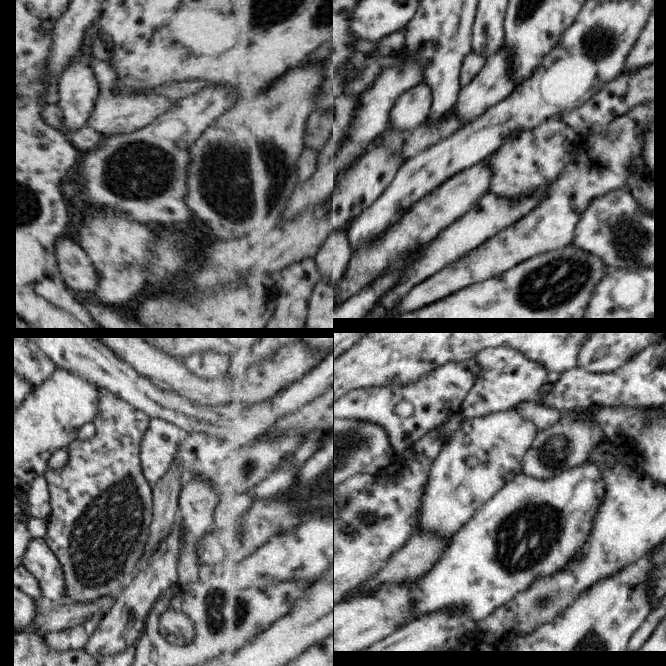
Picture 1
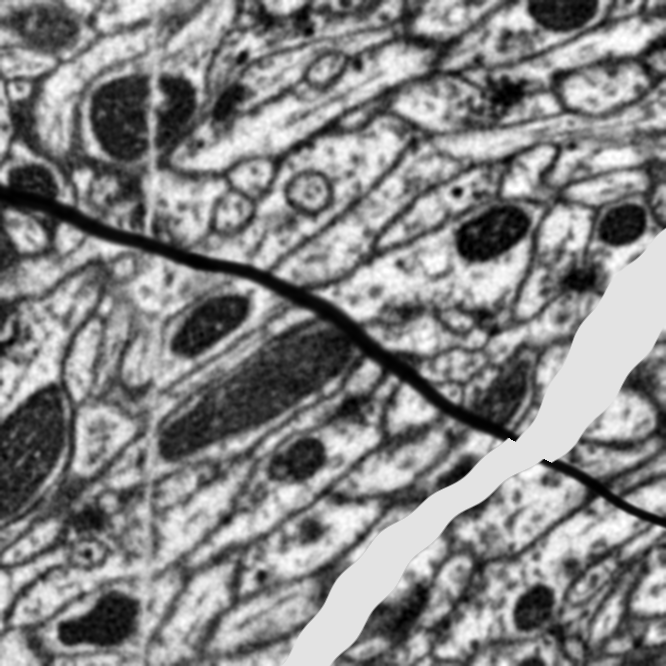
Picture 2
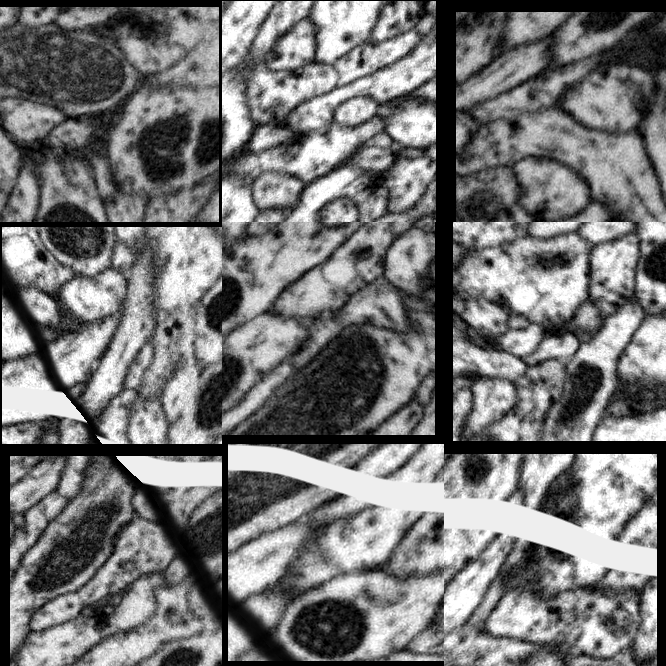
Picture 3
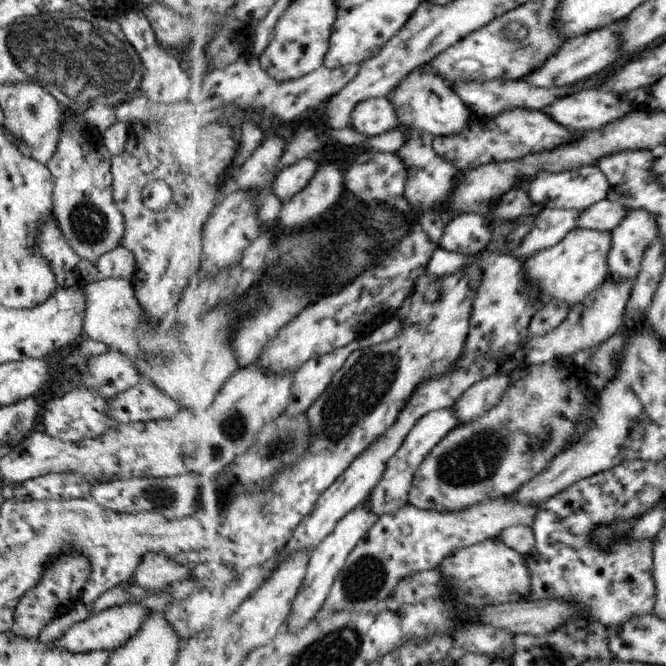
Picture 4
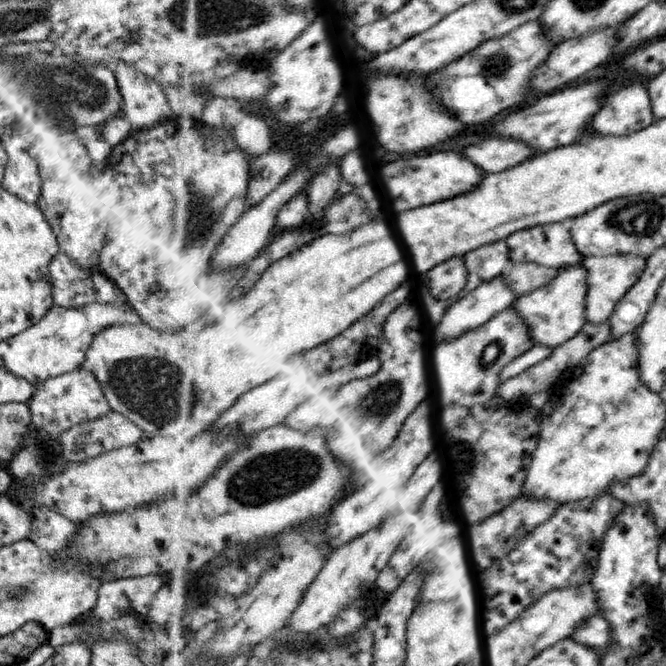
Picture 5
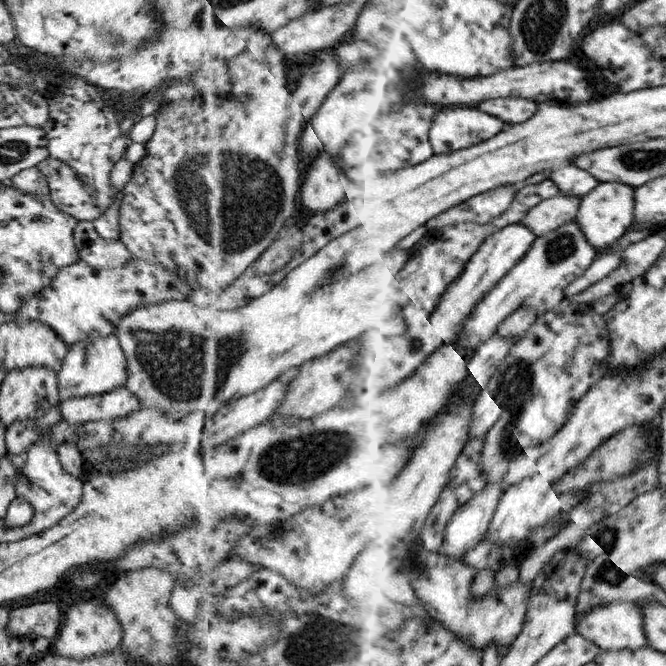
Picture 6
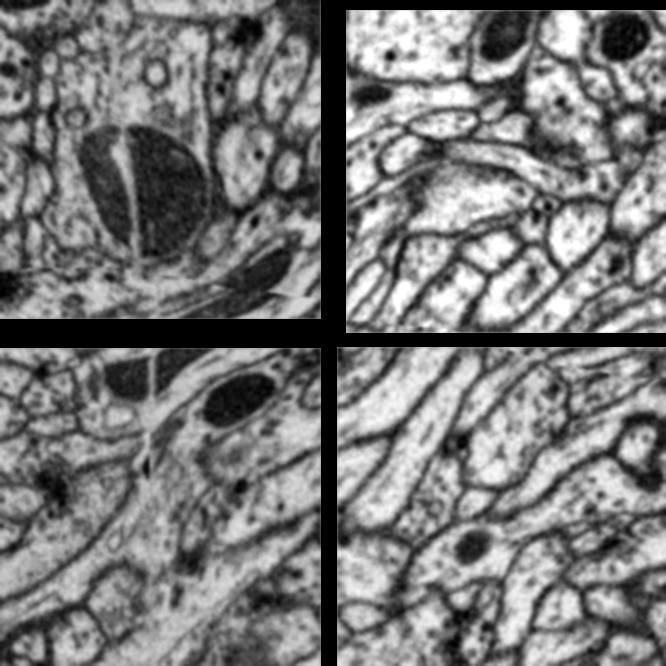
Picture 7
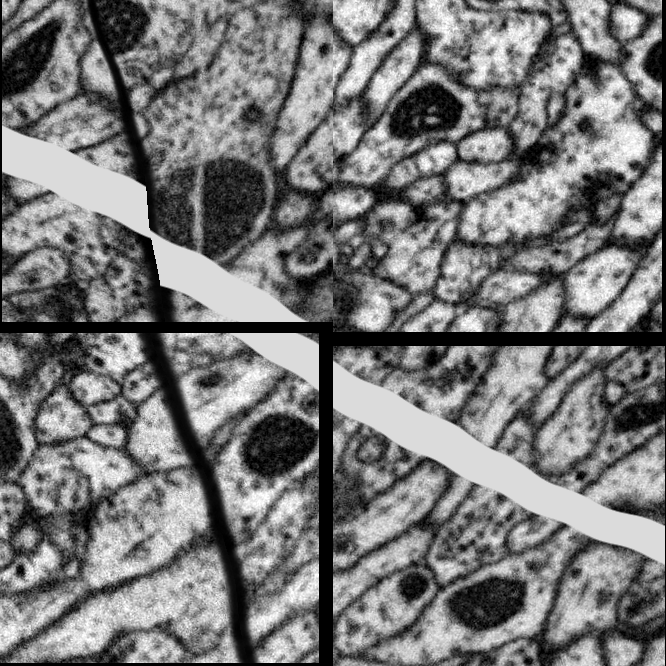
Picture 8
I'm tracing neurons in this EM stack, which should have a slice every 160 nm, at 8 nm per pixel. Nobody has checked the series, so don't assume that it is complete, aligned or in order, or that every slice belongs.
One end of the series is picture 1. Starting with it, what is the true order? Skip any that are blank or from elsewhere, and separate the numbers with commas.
1, 2, 3, 4, 5, 6, 7, 8

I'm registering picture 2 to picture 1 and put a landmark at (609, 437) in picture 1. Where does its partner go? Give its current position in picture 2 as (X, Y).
(526, 403)

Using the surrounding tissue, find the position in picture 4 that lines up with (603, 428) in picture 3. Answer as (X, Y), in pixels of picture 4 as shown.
(603, 461)

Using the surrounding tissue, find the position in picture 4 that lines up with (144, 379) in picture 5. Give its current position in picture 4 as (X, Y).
(153, 348)

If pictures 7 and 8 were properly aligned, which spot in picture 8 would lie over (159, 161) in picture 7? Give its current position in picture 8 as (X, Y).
(233, 181)

